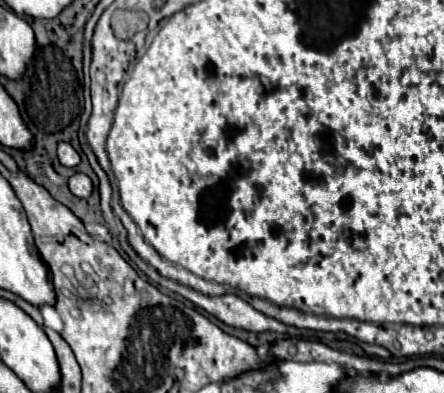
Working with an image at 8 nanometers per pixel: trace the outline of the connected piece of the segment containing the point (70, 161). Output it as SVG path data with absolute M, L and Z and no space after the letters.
M59 143L59 149L57 149L57 155L59 155L59 161L61 165L65 167L77 167L81 163L81 157L79 153L69 145L69 143Z

